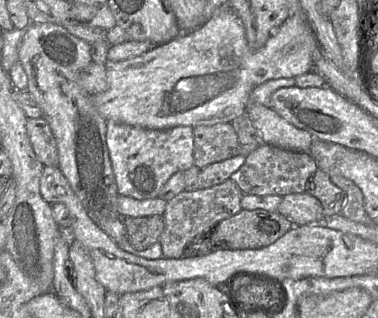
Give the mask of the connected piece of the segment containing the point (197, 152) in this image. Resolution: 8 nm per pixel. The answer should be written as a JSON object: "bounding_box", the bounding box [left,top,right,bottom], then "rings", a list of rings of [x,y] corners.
{"bounding_box":[193,123,241,169],"rings":[[[231,123],[196,126],[193,136],[194,164],[200,169],[240,154],[241,144]]]}

